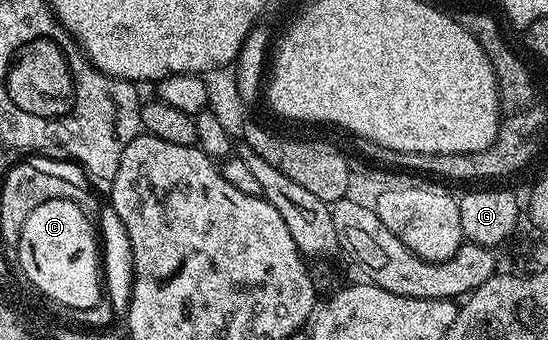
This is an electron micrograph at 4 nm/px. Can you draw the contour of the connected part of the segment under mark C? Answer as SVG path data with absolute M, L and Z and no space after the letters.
M47 200L27 216L23 232L19 236L18 250L21 270L41 293L59 304L69 305L71 309L91 308L103 298L103 278L99 273L99 238L95 233L94 223L84 214L82 207L71 200Z

